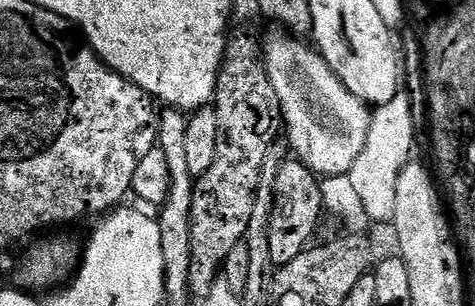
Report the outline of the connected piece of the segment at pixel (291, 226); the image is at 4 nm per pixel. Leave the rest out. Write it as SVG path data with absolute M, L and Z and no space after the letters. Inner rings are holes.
M285 159L278 170L270 218L270 258L274 258L277 266L294 262L294 258L313 243L312 235L320 224L320 216L324 215L322 190L316 173L300 160Z

